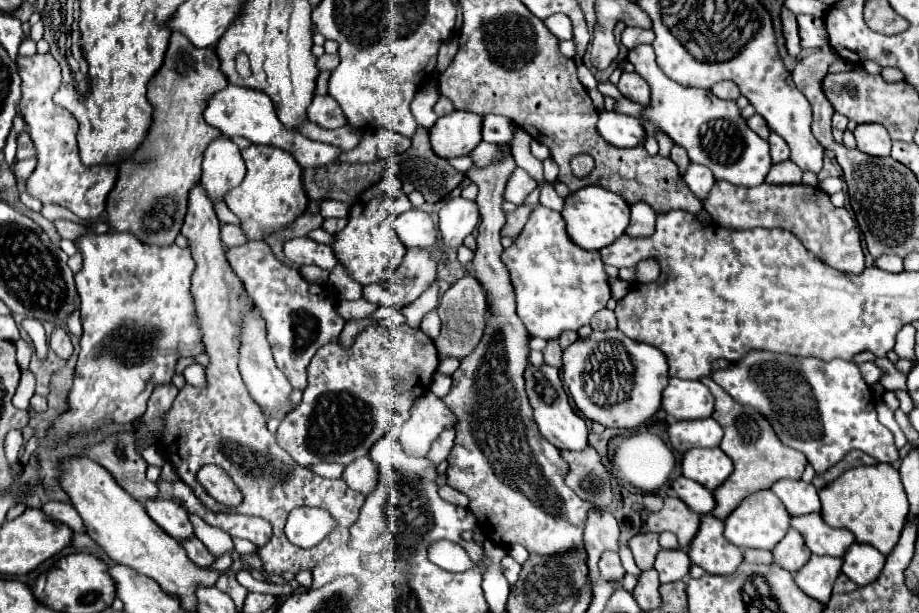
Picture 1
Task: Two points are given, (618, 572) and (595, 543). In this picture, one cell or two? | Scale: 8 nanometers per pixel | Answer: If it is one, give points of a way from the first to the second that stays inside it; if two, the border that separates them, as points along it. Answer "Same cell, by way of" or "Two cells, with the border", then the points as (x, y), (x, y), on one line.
Two cells, with the border (600, 580), (601, 576), (598, 562), (600, 561), (602, 554), (606, 550), (618, 551)

